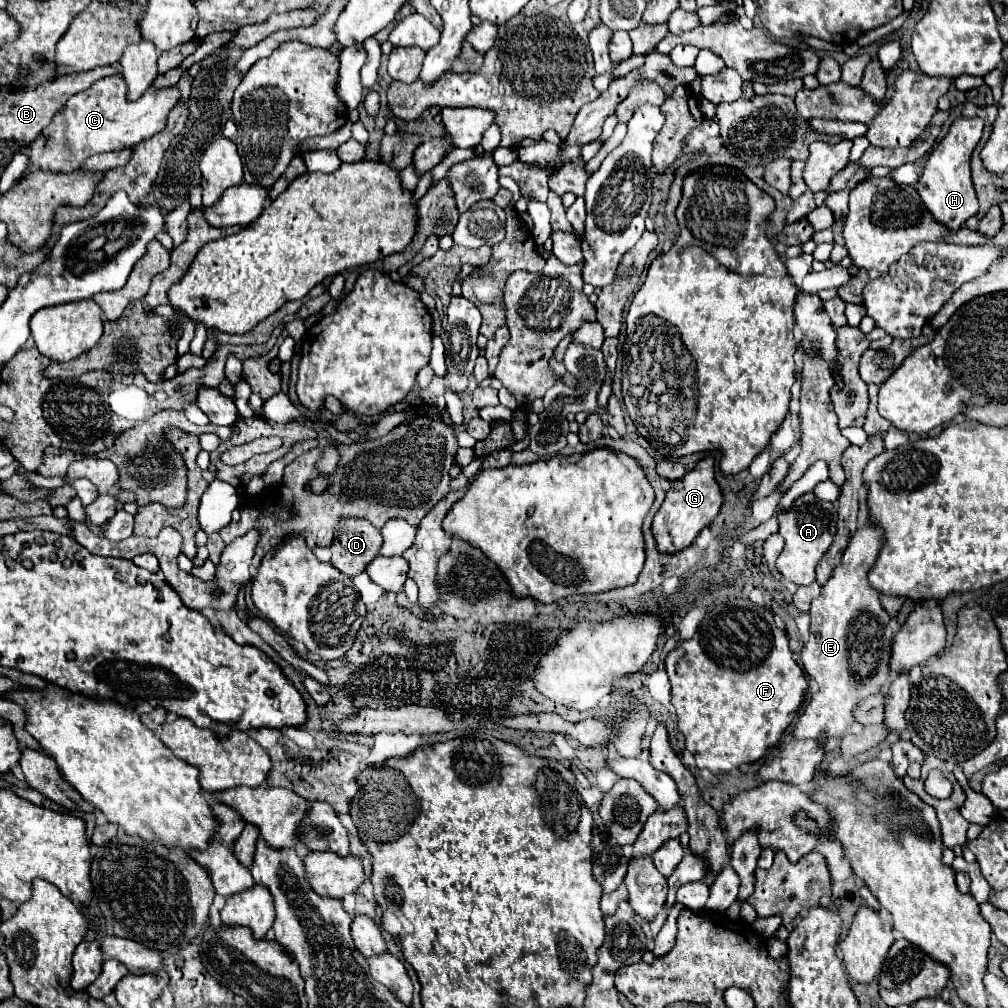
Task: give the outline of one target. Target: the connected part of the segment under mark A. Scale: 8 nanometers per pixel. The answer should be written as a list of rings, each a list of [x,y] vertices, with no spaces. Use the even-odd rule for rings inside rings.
[[[813,493],[801,495],[793,509],[787,513],[781,513],[777,517],[779,521],[779,533],[785,539],[785,547],[781,555],[777,557],[777,569],[779,573],[793,581],[795,585],[811,585],[815,581],[815,567],[821,561],[821,557],[827,553],[827,549],[833,543],[835,531],[837,531],[837,509],[829,501],[815,499]]]

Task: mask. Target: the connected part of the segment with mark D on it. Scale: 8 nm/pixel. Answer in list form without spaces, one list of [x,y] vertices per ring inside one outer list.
[[[345,517],[337,523],[335,541],[331,545],[333,551],[333,567],[341,573],[355,577],[365,571],[365,567],[379,555],[383,545],[381,531],[369,525],[365,519]]]

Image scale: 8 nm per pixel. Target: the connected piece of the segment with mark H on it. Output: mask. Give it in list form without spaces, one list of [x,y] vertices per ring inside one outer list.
[[[959,117],[951,125],[949,133],[931,151],[931,155],[923,167],[923,173],[919,177],[917,191],[919,191],[925,207],[949,231],[959,231],[961,225],[979,211],[979,203],[975,197],[973,183],[971,183],[969,161],[971,161],[971,153],[973,153],[975,145],[981,139],[981,133],[983,133],[983,121],[979,117],[971,117],[971,119]]]

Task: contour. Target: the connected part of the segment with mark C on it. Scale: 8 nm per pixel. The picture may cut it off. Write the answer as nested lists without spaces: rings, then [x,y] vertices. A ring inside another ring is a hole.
[[[113,75],[113,77],[103,77],[97,83],[93,83],[87,91],[73,95],[67,101],[65,109],[29,147],[33,167],[41,171],[71,173],[81,169],[83,161],[95,153],[133,147],[161,133],[161,129],[165,129],[165,119],[169,111],[181,99],[181,91],[177,87],[165,87],[165,89],[151,87],[137,101],[129,101],[125,93],[127,85],[123,75]]]

